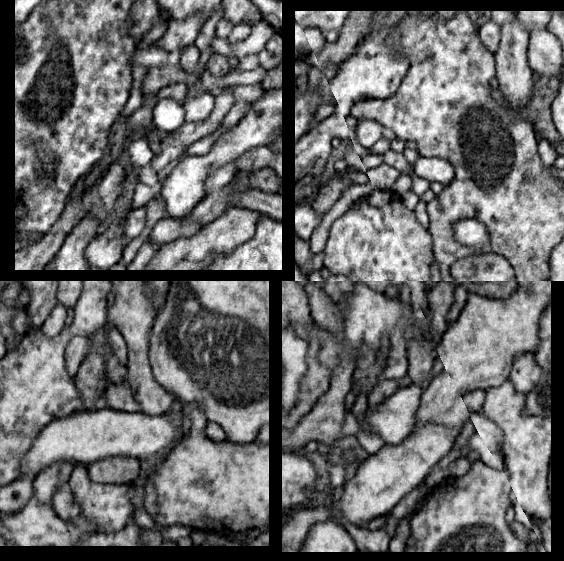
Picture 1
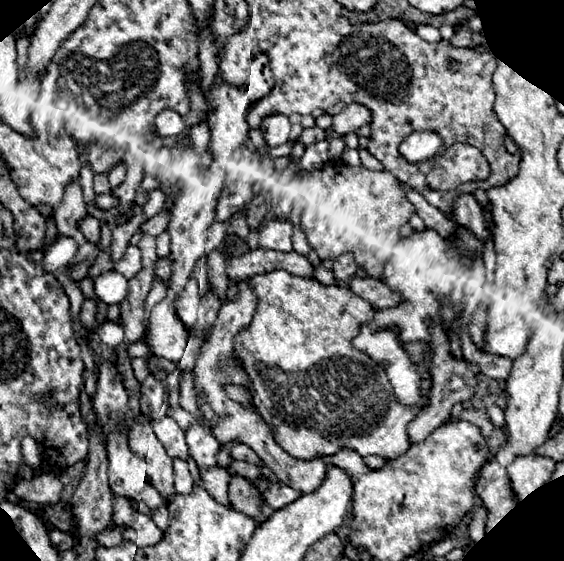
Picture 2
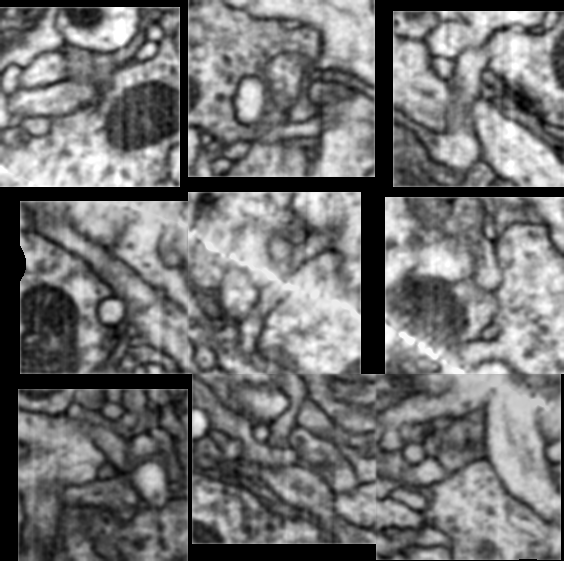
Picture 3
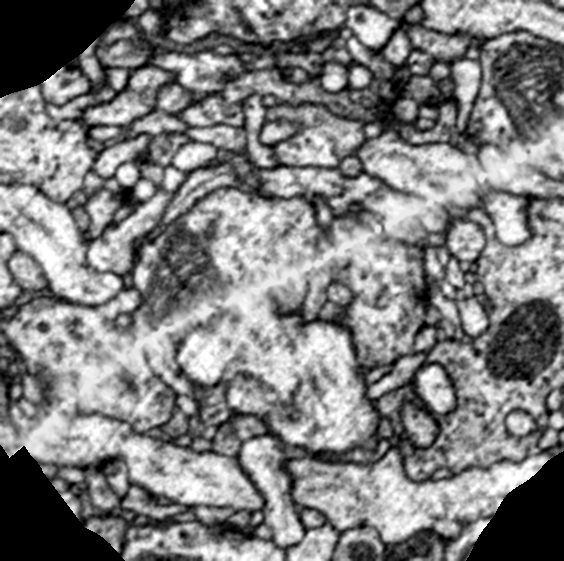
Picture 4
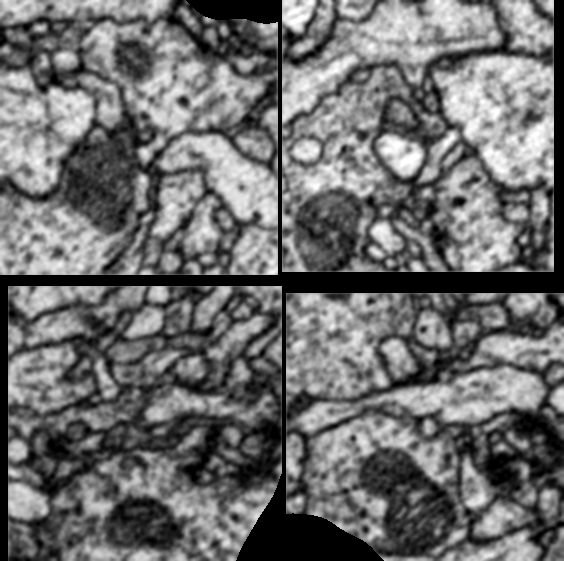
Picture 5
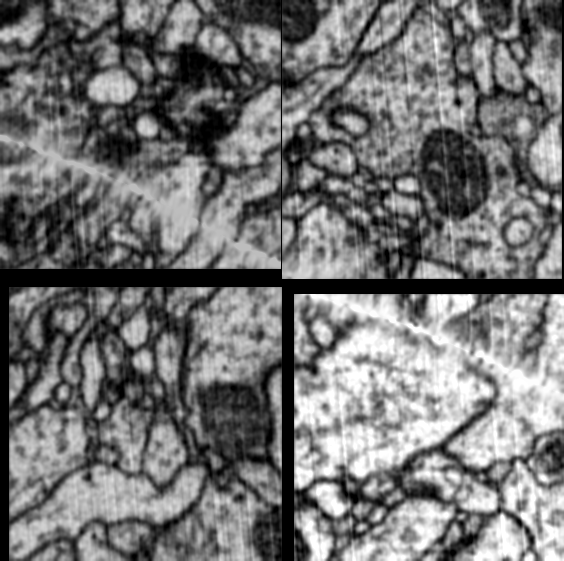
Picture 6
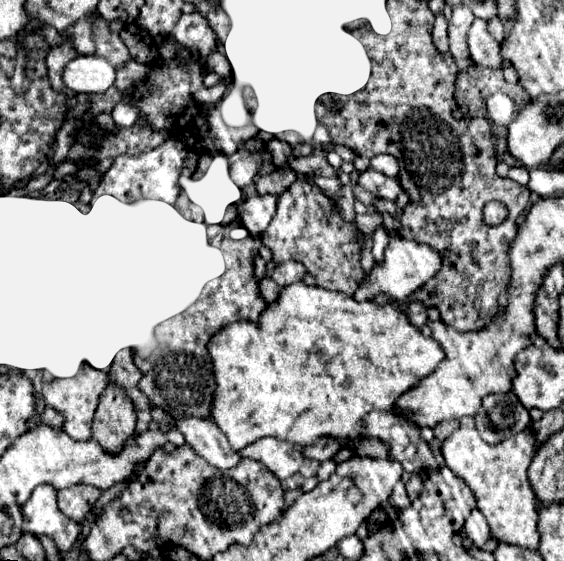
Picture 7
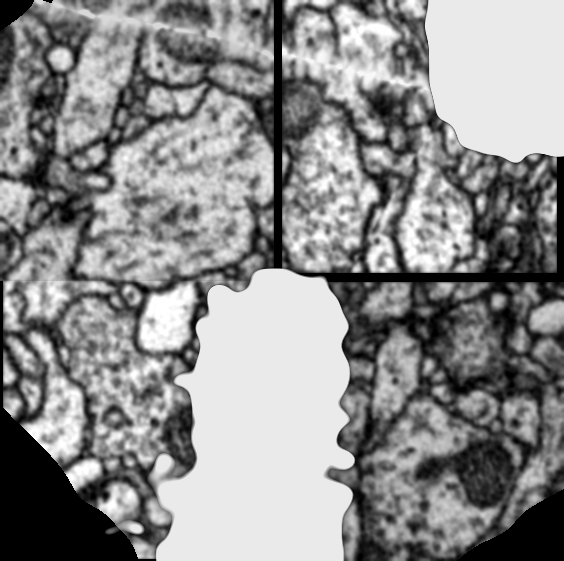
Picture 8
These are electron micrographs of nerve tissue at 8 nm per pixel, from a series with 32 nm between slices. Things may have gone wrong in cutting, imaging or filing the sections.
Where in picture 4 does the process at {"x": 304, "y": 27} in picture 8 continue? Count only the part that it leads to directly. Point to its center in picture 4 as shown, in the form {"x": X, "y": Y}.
{"x": 111, "y": 252}

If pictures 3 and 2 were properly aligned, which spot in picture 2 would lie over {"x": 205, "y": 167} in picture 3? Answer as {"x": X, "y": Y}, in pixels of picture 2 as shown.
{"x": 341, "y": 144}

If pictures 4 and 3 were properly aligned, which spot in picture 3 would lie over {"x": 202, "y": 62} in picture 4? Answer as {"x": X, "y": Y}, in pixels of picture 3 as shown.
{"x": 301, "y": 499}

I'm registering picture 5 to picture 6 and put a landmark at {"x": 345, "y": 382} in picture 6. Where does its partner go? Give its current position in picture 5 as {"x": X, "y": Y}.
{"x": 546, "y": 155}

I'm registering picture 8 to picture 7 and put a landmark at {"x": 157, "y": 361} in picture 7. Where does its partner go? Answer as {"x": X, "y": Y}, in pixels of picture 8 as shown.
{"x": 322, "y": 116}

